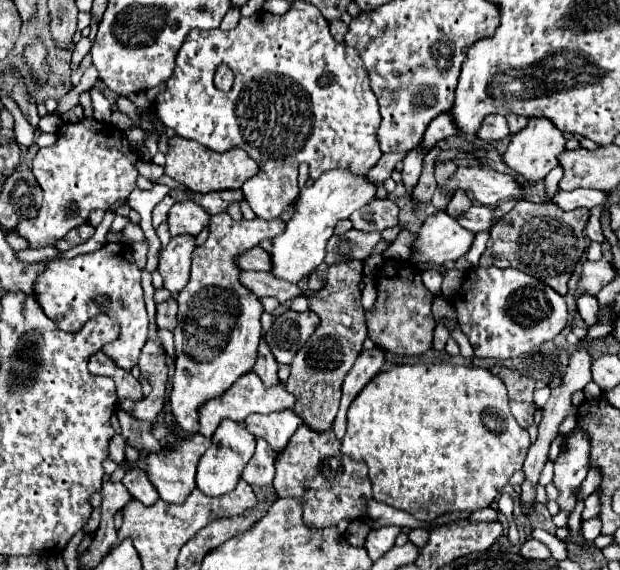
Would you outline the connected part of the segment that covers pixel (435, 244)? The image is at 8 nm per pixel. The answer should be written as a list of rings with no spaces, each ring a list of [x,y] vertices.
[[[439,210],[423,222],[411,246],[411,262],[425,270],[427,264],[443,266],[449,260],[465,256],[473,244],[475,234],[461,228],[447,212]]]

